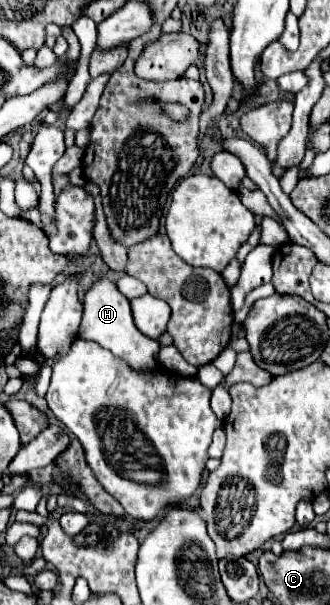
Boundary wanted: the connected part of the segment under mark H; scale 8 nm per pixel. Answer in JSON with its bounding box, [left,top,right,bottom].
[79,279,159,375]

